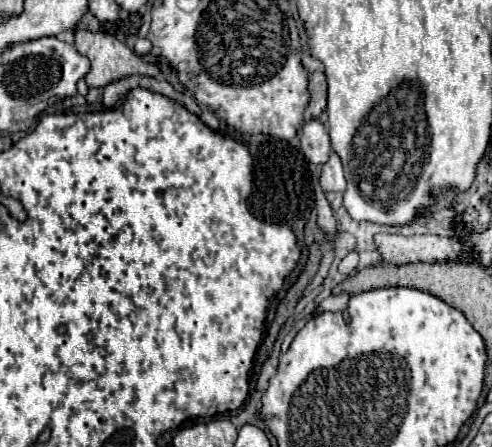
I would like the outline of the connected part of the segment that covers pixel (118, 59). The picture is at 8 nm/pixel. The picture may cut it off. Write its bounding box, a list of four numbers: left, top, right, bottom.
[74,29,160,87]

